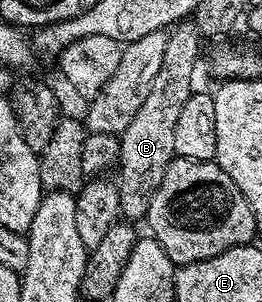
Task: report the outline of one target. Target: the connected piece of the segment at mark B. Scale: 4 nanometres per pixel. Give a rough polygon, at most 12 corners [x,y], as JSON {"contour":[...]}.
{"contour":[[172,27],[151,94],[120,133],[121,216],[144,221],[175,158],[203,37]]}

